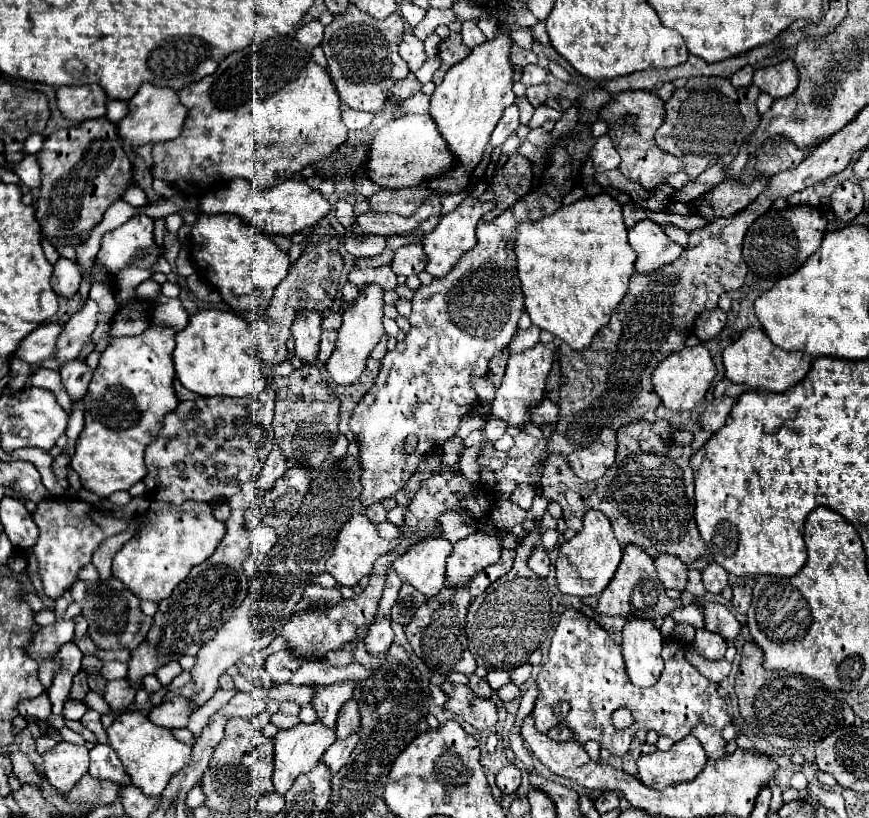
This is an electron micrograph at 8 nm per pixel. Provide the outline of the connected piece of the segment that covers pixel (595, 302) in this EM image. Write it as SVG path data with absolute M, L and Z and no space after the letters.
M597 194L561 206L555 214L519 226L517 236L517 272L523 284L525 308L531 322L541 330L567 342L573 350L585 350L593 336L609 322L611 312L627 292L629 278L635 272L635 250L627 242L627 228L623 224L621 206L609 194Z

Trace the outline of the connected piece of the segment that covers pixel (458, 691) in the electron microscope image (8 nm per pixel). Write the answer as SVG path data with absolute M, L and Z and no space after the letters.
M443 682L439 686L445 696L445 710L461 716L467 724L471 724L477 730L491 730L497 722L497 708L491 700L481 700L477 698L471 688L463 684L451 684Z

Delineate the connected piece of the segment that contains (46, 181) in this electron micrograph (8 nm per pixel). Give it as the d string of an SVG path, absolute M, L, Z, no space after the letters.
M107 118L85 120L81 124L67 128L67 130L53 132L43 142L43 148L35 156L41 166L41 188L39 188L39 196L35 202L35 218L41 226L41 236L45 236L45 238L71 240L71 238L87 234L101 222L105 210L115 200L119 200L129 186L135 184L133 166L121 146L117 128Z

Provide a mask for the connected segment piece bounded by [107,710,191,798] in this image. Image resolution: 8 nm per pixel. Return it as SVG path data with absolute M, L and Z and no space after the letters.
M137 710L125 712L113 720L113 724L107 728L107 744L117 752L127 776L131 778L131 784L149 798L155 798L163 792L171 776L187 764L191 754L191 746L175 740L169 728L151 724L151 720Z

